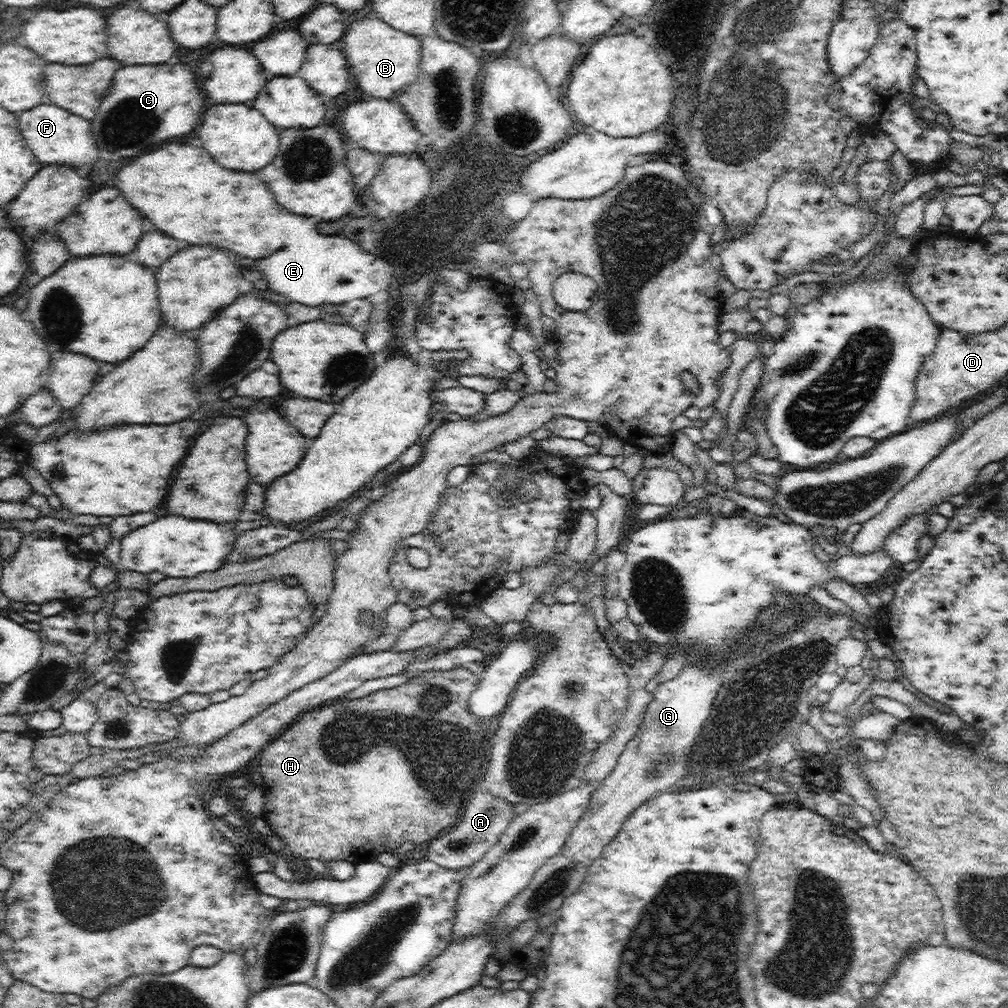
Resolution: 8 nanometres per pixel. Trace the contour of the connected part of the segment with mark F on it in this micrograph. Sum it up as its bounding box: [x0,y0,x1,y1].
[16,104,97,169]

